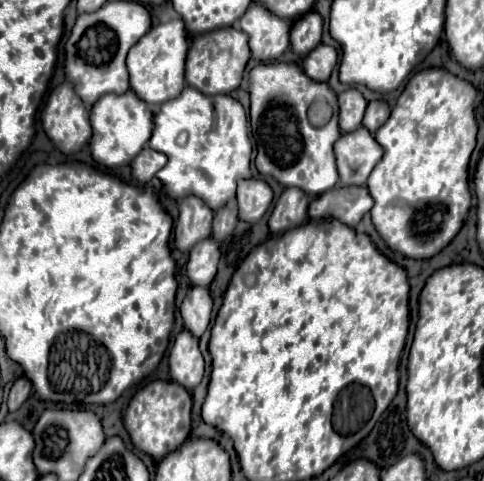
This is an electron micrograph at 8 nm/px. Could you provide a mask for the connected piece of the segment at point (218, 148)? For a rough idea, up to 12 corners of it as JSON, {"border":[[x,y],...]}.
{"border":[[185,87],[149,147],[171,199],[213,211],[251,179],[245,107]]}

